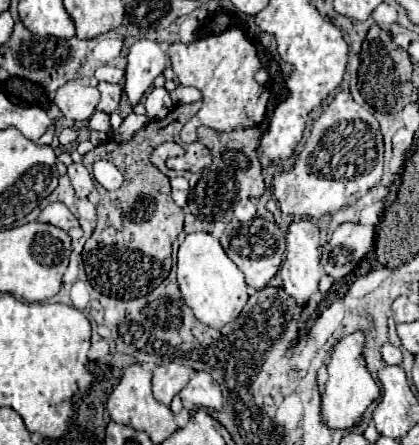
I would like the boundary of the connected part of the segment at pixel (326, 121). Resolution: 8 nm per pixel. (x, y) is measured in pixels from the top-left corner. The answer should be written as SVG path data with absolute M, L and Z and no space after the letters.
M338 92L328 110L314 122L306 148L296 156L294 168L276 174L272 188L284 214L318 220L324 212L338 212L374 188L382 178L382 166L384 142L378 120L356 104L348 92Z

